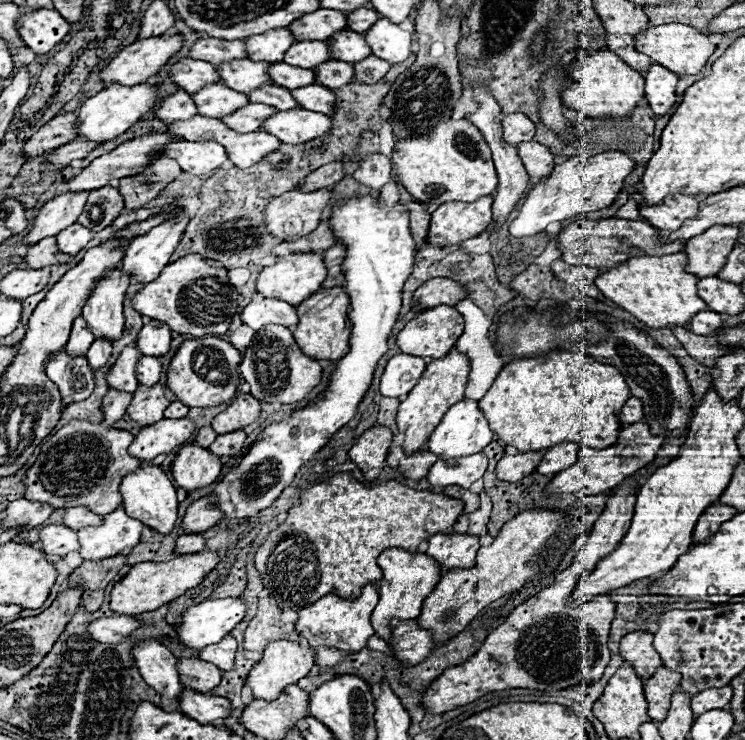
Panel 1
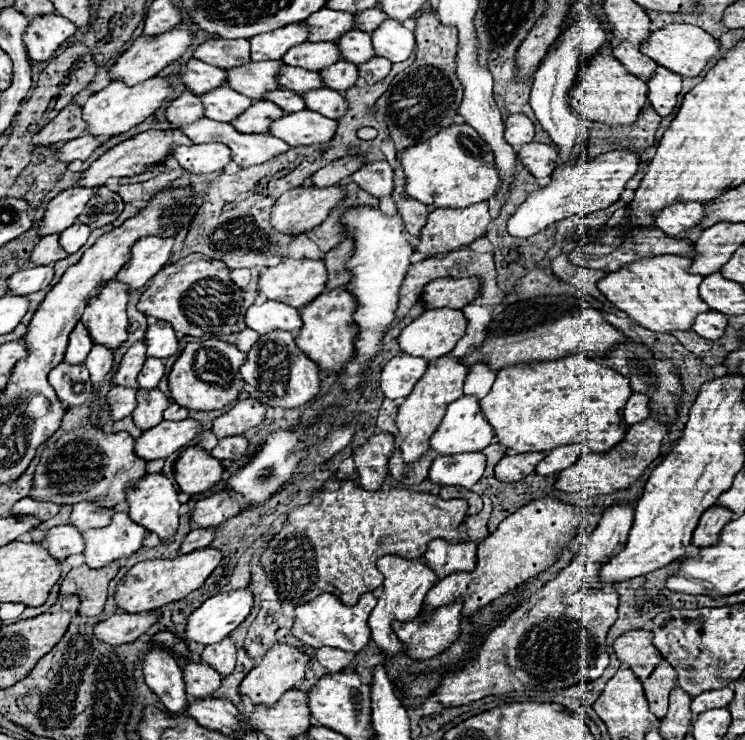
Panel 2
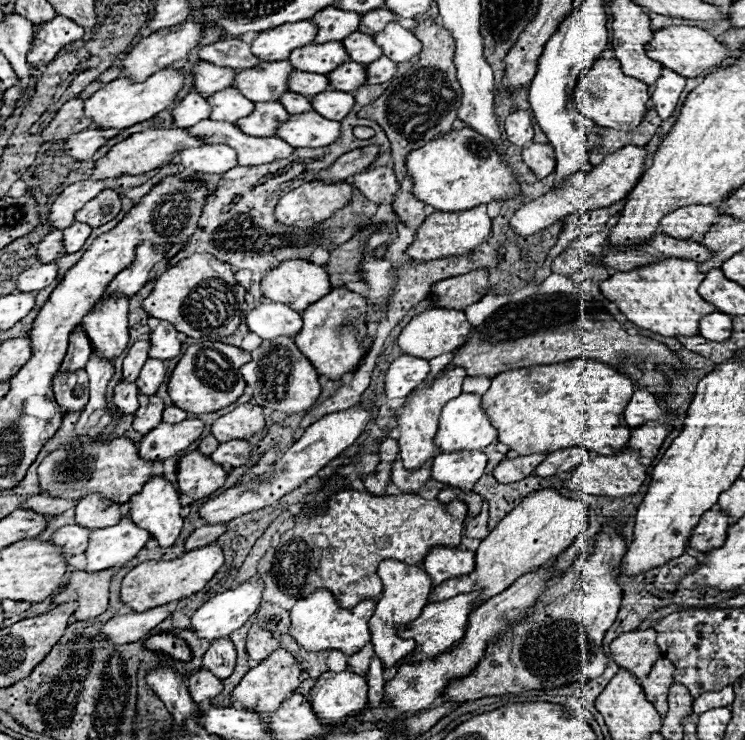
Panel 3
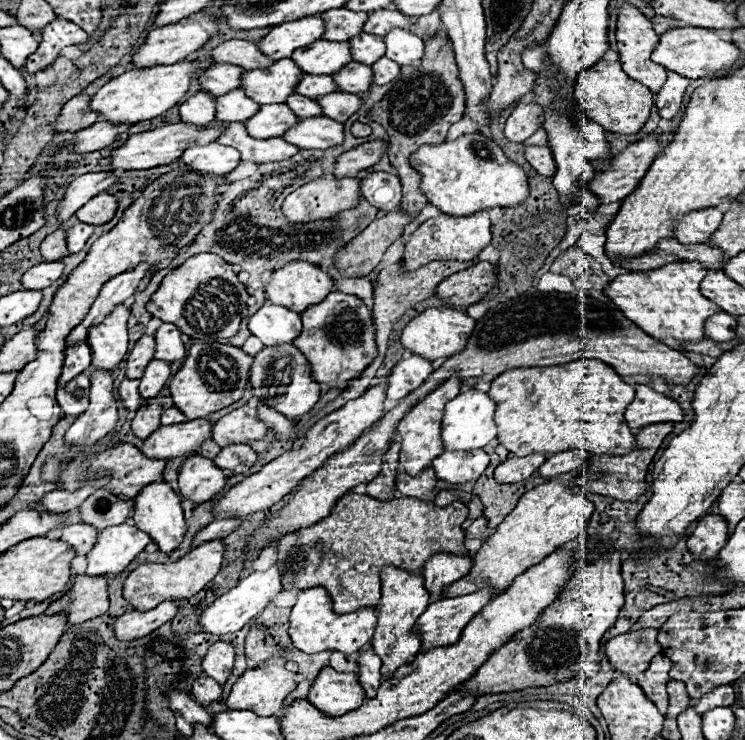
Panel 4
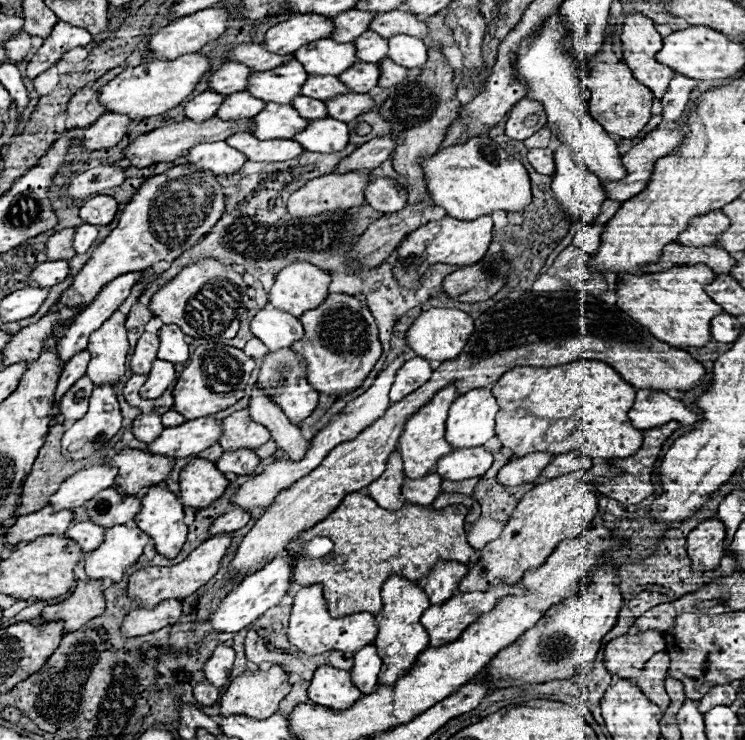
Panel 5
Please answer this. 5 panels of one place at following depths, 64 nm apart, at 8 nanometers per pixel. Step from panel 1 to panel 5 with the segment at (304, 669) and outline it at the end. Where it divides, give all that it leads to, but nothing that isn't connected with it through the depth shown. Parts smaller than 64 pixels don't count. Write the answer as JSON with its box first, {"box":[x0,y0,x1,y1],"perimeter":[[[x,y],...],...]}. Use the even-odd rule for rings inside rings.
{"box":[220,664,292,718],"perimeter":[[[274,664],[270,670],[246,670],[238,678],[234,678],[226,690],[226,694],[220,700],[220,714],[232,716],[232,714],[246,714],[252,718],[266,718],[278,712],[278,704],[284,700],[284,696],[292,690],[292,684],[288,684],[288,674]]]}

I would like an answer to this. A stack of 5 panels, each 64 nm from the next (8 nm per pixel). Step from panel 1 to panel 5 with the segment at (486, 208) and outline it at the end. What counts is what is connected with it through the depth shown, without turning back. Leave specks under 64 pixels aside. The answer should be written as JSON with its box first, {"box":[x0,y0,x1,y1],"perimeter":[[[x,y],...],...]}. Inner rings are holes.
{"box":[394,216,492,288],"perimeter":[[[444,216],[440,220],[420,226],[418,230],[414,230],[402,240],[402,244],[398,246],[398,260],[394,264],[394,278],[406,288],[416,288],[420,278],[432,264],[444,262],[444,264],[472,266],[486,254],[490,242],[492,242],[490,216],[480,216],[476,220],[456,220]]]}

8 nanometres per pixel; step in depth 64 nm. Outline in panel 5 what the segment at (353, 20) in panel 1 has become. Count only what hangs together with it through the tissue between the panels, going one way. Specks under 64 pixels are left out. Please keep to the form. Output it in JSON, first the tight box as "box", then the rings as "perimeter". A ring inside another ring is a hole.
{"box":[370,10,426,38],"perimeter":[[[394,10],[394,12],[378,12],[374,16],[374,20],[370,22],[372,32],[380,34],[382,38],[390,38],[394,34],[410,34],[416,38],[424,38],[426,36],[426,24],[422,20],[418,20],[418,16],[402,12],[402,10]]]}

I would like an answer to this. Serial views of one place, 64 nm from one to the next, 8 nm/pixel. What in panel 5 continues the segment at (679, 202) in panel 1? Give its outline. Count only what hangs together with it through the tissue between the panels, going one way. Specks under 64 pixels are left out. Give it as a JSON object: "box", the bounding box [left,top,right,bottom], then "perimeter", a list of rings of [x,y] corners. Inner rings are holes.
{"box":[678,210,728,246],"perimeter":[[[722,210],[718,212],[706,212],[706,216],[694,216],[694,220],[690,220],[686,232],[682,232],[682,236],[678,236],[678,242],[684,246],[714,246],[716,244],[716,234],[724,232],[728,228],[728,218],[722,214]]]}

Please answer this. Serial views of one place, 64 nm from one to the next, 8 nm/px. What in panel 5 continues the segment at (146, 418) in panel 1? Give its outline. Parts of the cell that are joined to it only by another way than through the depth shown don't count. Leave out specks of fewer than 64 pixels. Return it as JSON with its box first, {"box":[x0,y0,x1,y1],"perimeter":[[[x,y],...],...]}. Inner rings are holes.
{"box":[132,410,162,444],"perimeter":[[[156,410],[152,412],[142,412],[138,418],[134,418],[134,424],[132,424],[132,432],[134,436],[140,440],[140,442],[146,442],[150,444],[160,432],[162,432],[162,422],[160,422],[160,414]]]}

